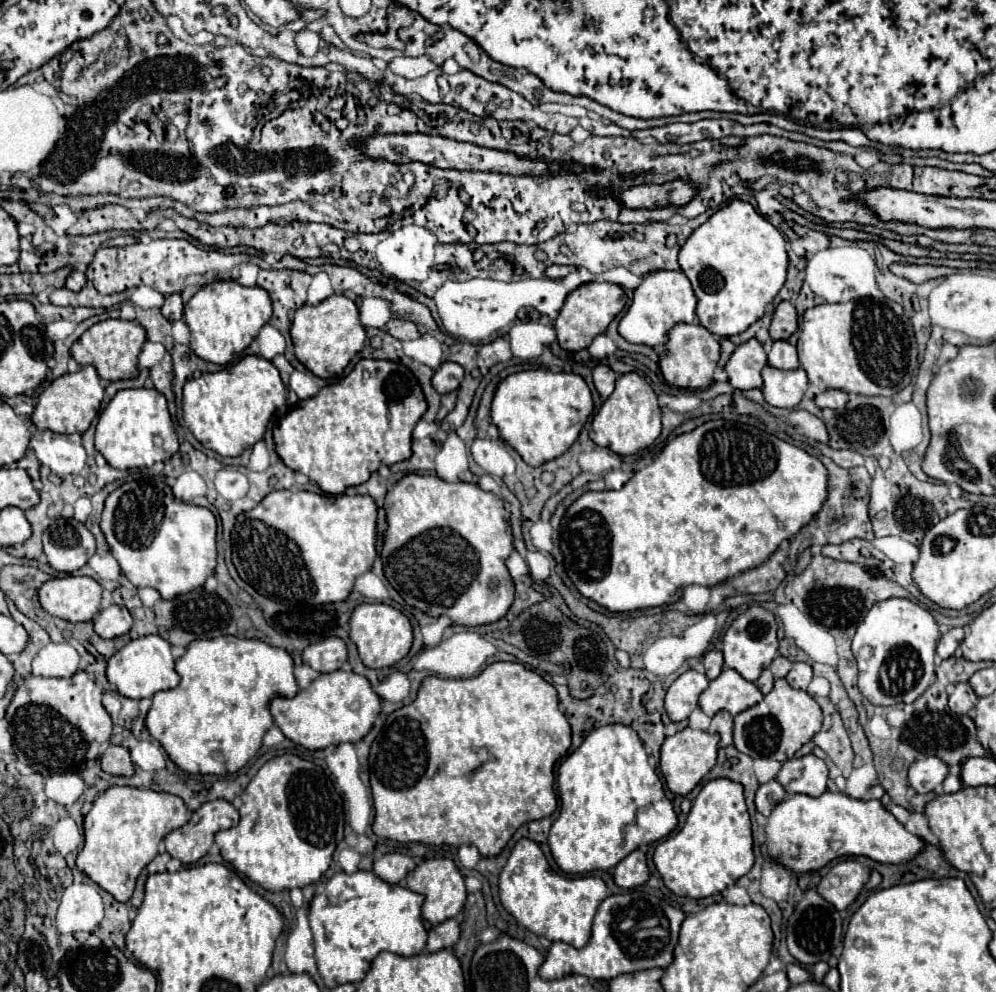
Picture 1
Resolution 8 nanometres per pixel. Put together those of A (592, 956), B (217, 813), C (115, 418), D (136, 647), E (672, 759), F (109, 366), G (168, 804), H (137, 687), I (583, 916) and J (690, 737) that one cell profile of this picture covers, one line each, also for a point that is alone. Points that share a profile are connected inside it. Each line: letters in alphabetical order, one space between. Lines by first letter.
A
B
C
D H
E J
F
G
I

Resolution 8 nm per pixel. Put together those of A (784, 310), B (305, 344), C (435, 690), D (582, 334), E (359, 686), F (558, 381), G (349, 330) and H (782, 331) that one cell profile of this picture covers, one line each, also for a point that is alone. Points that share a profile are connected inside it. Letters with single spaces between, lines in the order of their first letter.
A H
B G
C
D
E
F

